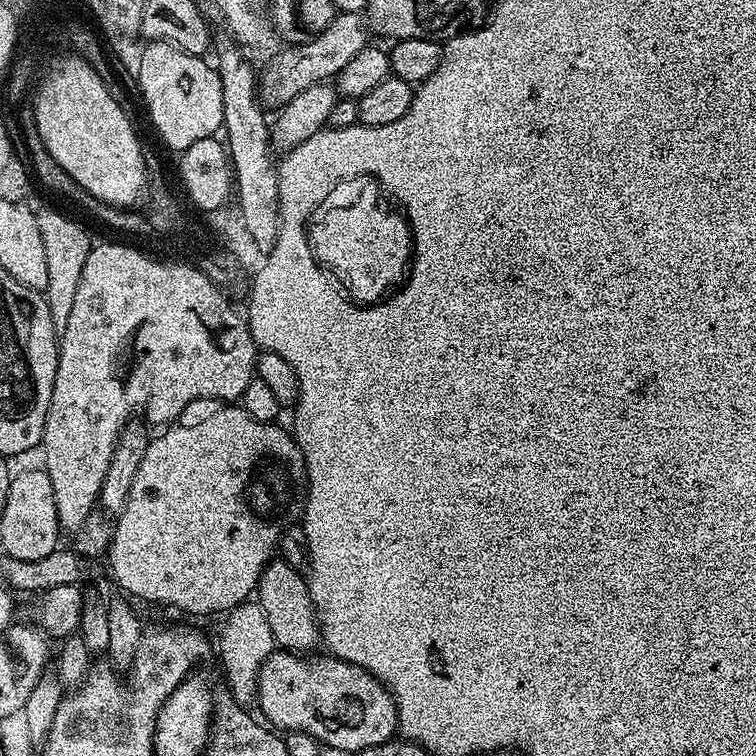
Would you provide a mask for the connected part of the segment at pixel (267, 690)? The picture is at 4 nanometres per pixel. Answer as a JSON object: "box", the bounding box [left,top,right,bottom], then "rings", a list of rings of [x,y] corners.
{"box":[254,650,398,754],"rings":[[[274,650],[264,659],[254,676],[254,689],[256,688],[256,696],[260,699],[259,715],[273,729],[284,728],[285,733],[305,732],[325,749],[337,748],[338,751],[348,754],[354,754],[366,746],[385,744],[393,739],[398,732],[396,703],[387,688],[369,672],[362,670],[362,666],[338,660],[331,654],[316,655]]]}

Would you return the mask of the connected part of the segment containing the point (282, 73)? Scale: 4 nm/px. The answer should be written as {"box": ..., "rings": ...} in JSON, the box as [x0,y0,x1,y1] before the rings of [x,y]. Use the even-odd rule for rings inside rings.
{"box":[258,11,370,106],"rings":[[[337,11],[336,17],[322,34],[305,44],[285,47],[285,52],[278,53],[269,62],[268,69],[262,72],[258,80],[258,92],[263,103],[283,106],[302,90],[331,81],[344,69],[346,62],[354,59],[354,54],[369,47],[368,36],[370,37],[370,25],[361,13]]]}

